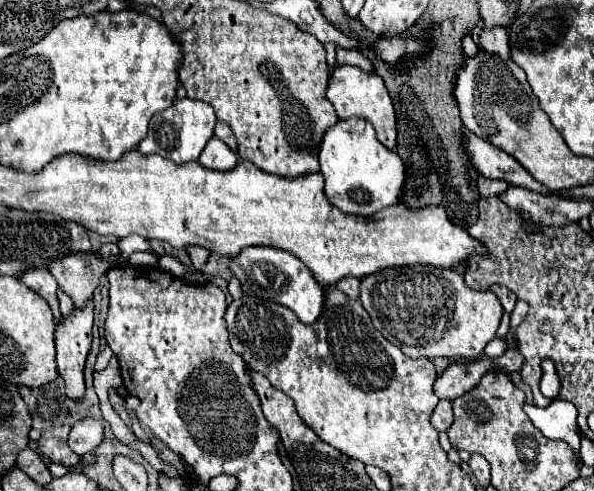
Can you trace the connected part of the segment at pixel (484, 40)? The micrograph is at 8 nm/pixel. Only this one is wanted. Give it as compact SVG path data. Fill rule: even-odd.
M484 28L482 36L480 36L480 46L486 50L486 52L492 52L500 58L510 58L510 44L508 44L508 30L506 28L494 28L494 30L488 30Z

